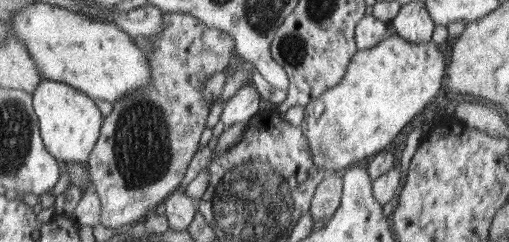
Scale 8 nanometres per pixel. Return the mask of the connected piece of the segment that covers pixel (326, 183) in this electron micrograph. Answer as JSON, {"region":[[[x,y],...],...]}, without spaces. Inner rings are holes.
{"region":[[[344,173],[328,175],[317,185],[315,196],[312,197],[310,206],[313,222],[331,220],[331,216],[339,208],[345,175]]]}

